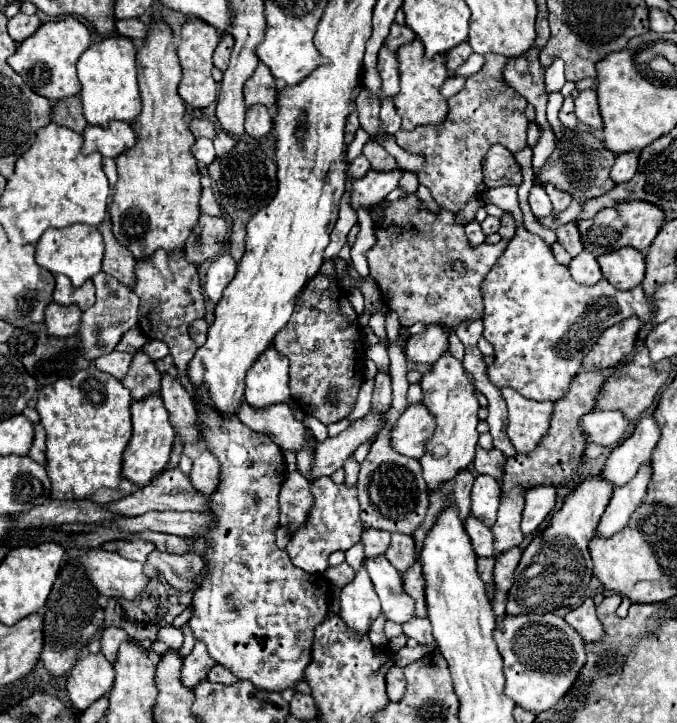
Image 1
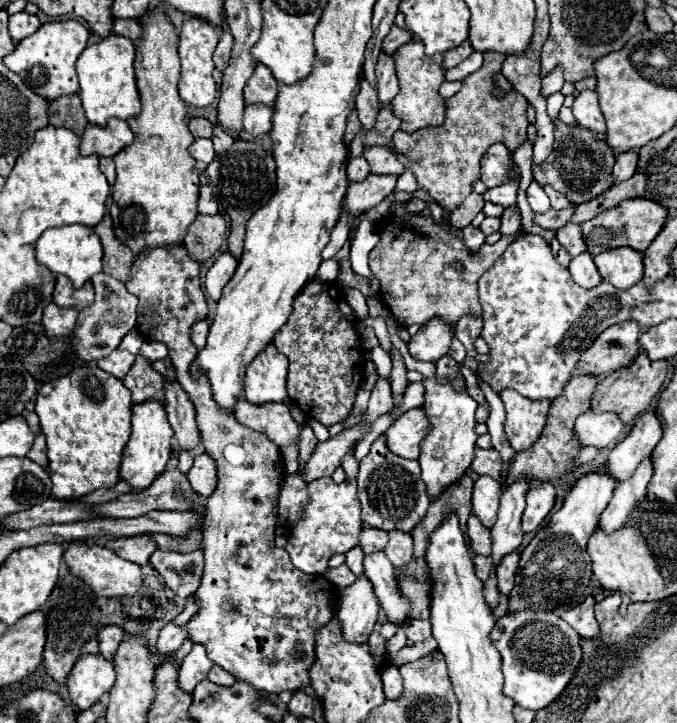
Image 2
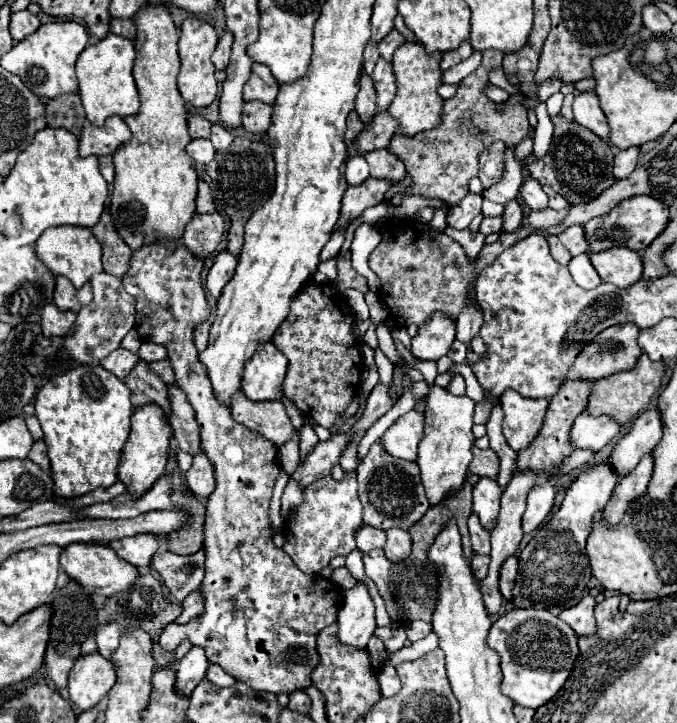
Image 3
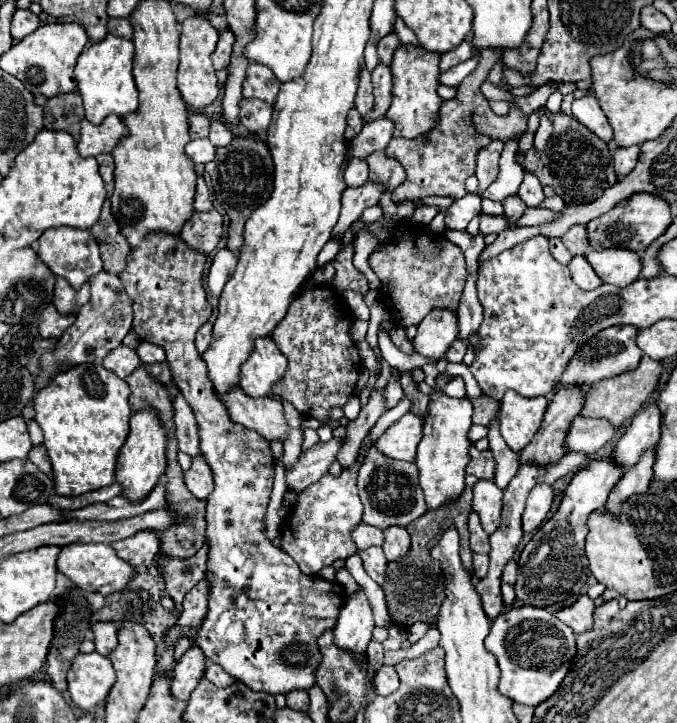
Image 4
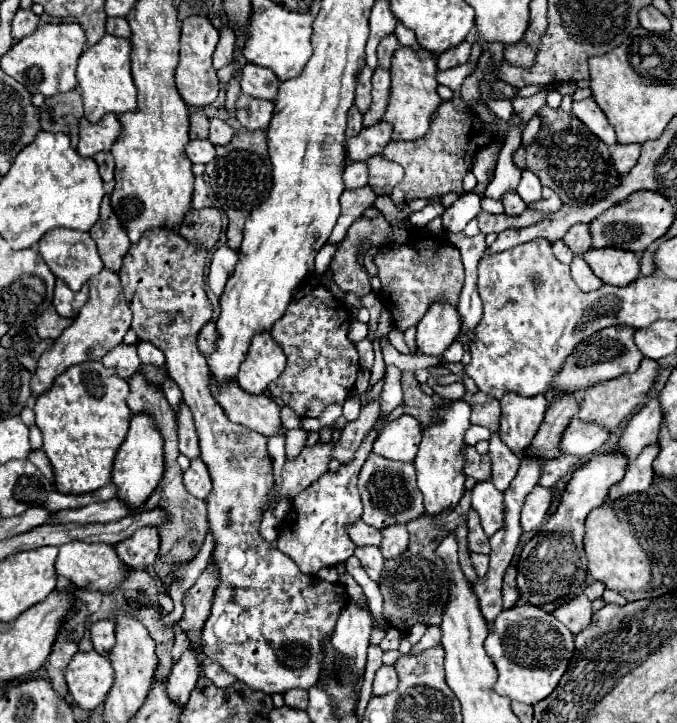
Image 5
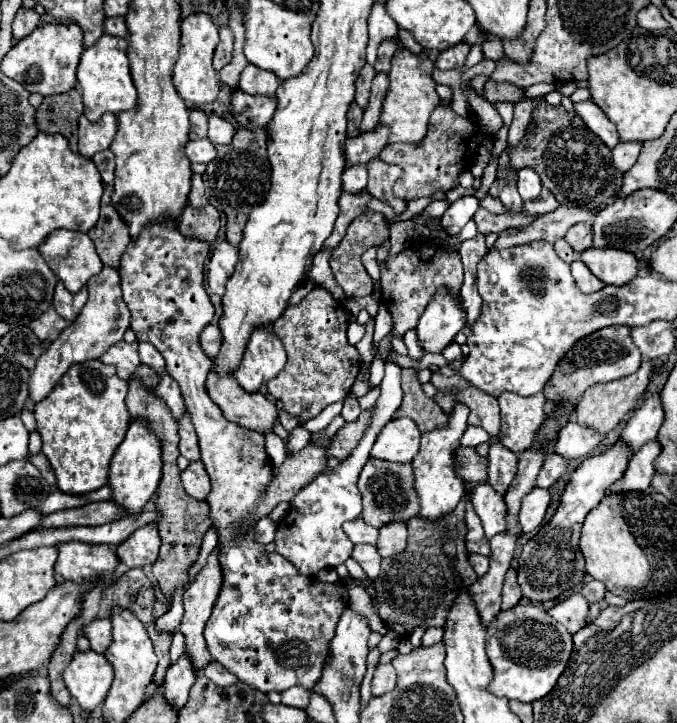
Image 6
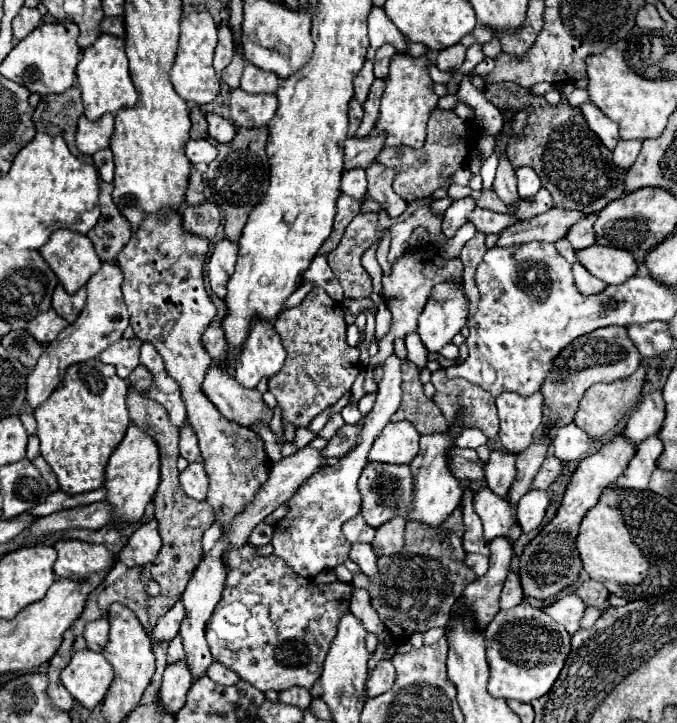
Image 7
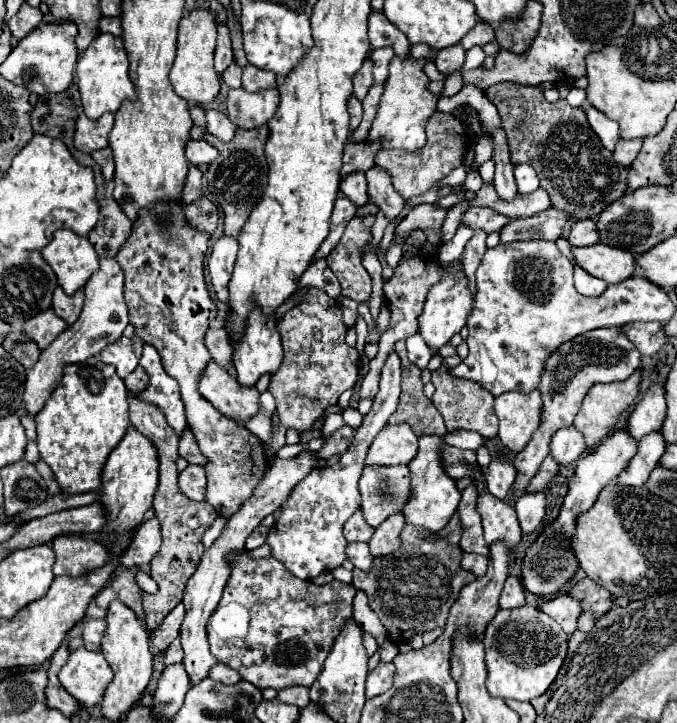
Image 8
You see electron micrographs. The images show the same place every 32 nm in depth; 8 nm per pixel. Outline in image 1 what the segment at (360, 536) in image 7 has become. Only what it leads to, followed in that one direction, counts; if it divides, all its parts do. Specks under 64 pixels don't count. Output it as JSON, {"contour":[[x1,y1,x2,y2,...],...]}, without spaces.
{"contour":[[366,528,366,530,362,532,362,542,364,542,364,552,366,552,366,556,384,554,386,548,388,548,388,540,390,540,390,534,384,532,384,530]]}

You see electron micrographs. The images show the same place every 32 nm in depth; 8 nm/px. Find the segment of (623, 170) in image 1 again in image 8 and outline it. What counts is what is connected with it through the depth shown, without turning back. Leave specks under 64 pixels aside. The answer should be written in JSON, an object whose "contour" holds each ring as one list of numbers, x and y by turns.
{"contour":[[620,138,620,140,616,142,614,160,616,160,618,164,630,166,630,164,636,160,640,148,642,148,642,140,624,140,624,138]]}

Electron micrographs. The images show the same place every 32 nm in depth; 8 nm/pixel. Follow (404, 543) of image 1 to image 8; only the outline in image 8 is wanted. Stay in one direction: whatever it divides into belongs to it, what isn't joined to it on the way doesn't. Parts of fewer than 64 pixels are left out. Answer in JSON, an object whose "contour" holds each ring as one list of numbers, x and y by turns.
{"contour":[[392,514,380,528,376,528,374,536,368,540,372,556,386,556,396,552,400,548,400,532,404,528,404,516,402,514]]}

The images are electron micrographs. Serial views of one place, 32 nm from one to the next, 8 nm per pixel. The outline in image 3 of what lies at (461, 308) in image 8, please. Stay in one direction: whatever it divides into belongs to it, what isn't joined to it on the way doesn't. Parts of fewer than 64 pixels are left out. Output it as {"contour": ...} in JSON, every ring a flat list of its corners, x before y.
{"contour":[[434,312,430,318,426,318,418,326,418,334,412,338,412,354,422,360,438,360,438,358,446,356,454,338,456,338,456,320,452,320,452,316,448,316,444,312]]}

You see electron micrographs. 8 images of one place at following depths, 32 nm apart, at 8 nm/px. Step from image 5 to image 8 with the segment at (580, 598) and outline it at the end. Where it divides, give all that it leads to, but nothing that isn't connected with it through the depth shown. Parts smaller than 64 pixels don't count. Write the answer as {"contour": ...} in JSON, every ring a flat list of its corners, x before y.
{"contour":[[560,594,552,600,546,600,542,604,536,604,536,608,544,614,548,614,550,618,554,618,566,634,572,634,576,630,576,620,580,616,580,602,578,600,572,600,570,596,566,594]]}

